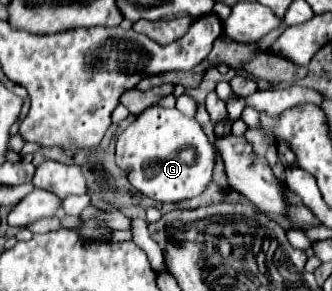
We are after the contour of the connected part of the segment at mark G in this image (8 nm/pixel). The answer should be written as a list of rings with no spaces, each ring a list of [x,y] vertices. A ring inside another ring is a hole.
[[[150,106],[148,110],[138,114],[136,120],[120,134],[116,142],[116,164],[126,172],[130,184],[142,194],[160,202],[182,202],[202,194],[212,180],[214,158],[216,152],[208,142],[204,130],[200,128],[200,124],[194,118],[184,116],[176,108],[164,108],[164,106]]]

